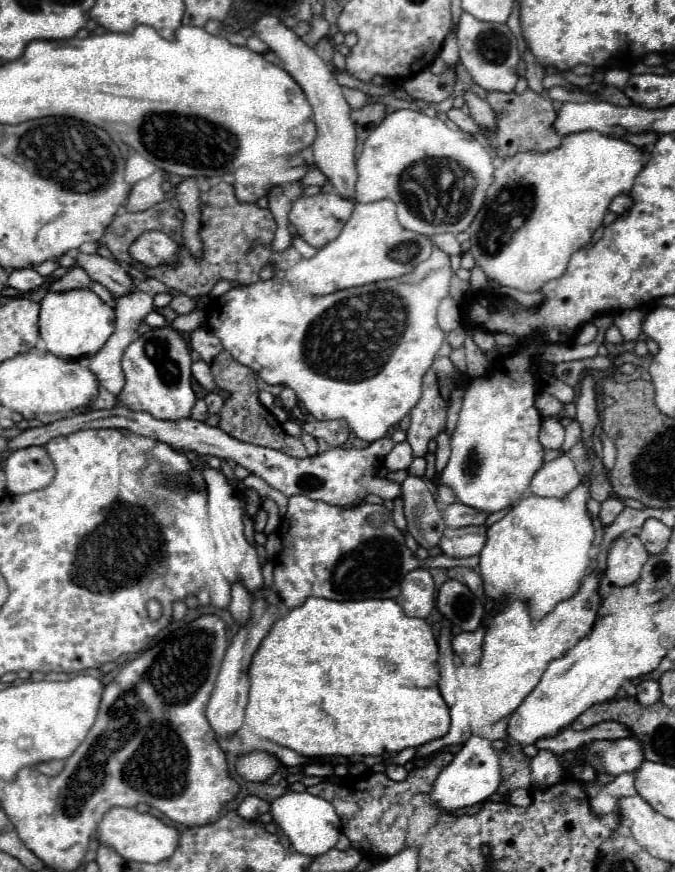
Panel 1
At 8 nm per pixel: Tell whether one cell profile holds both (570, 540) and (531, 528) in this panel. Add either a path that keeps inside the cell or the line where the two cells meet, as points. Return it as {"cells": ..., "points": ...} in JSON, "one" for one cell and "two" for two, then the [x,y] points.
{"cells":"one","points":[[551,532]]}

